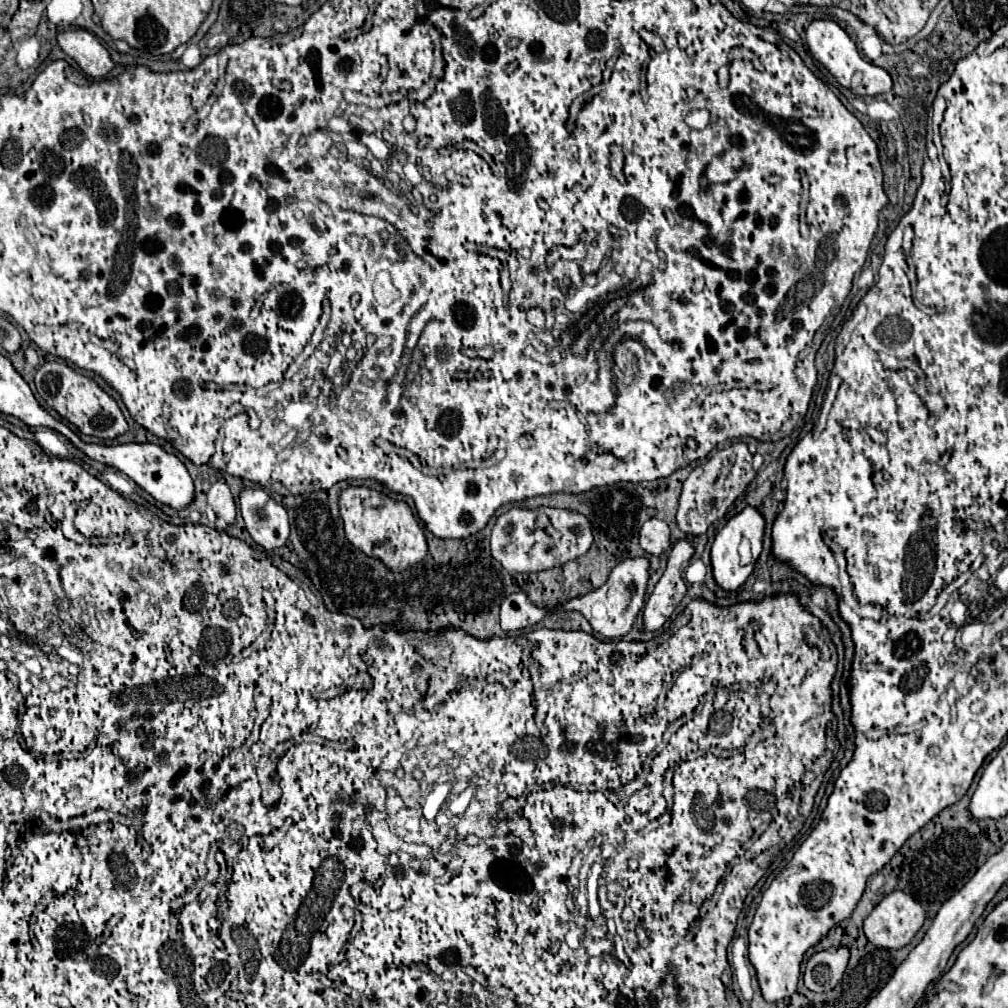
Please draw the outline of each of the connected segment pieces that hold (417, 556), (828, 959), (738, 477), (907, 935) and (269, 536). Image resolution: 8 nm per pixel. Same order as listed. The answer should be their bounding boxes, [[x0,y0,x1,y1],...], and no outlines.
[[339,485,427,571],[803,945,849,991],[677,441,755,535],[863,890,925,949],[239,487,287,551]]

